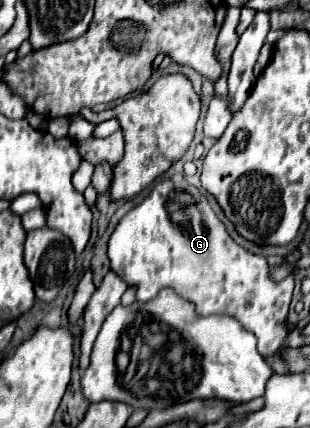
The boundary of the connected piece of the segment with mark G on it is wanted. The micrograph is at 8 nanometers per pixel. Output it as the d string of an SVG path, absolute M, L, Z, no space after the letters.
M165 179L155 183L151 193L133 207L115 227L109 239L109 259L111 269L117 271L129 285L137 285L137 299L149 301L153 299L163 287L173 287L177 295L195 303L199 315L231 315L235 317L247 331L257 337L257 349L263 357L275 355L279 349L289 347L289 331L285 327L291 291L293 291L293 277L287 277L279 283L279 287L269 279L267 259L263 255L253 255L239 243L231 239L225 225L217 219L215 211L211 209L209 201L189 185L187 181L177 183L177 201L175 201L175 183Z

